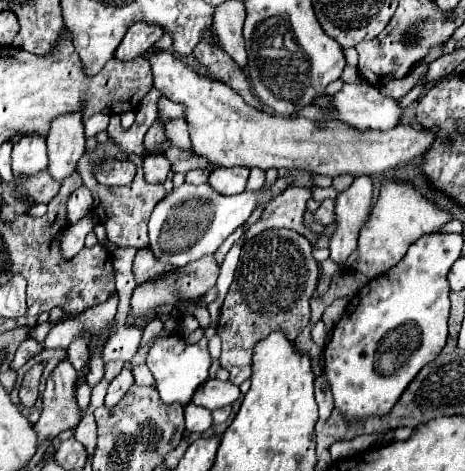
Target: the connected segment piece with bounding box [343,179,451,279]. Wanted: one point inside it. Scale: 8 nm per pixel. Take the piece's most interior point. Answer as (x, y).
(401, 216)

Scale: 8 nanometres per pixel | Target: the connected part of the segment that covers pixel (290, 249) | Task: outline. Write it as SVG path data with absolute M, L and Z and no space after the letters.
M267 229L259 233L257 237L251 237L245 241L239 265L235 271L235 279L229 287L229 293L223 301L219 323L217 323L217 333L221 337L223 349L221 349L221 367L229 371L229 381L235 385L241 385L245 379L251 377L251 365L253 365L253 347L257 341L265 339L273 331L281 331L289 341L295 341L297 333L301 327L307 325L309 321L309 299L317 287L317 263L311 255L313 247L311 243L301 237L299 233L293 233L289 229Z

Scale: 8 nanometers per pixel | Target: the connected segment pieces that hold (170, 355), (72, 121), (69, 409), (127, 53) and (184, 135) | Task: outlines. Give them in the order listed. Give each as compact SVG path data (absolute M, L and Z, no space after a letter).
M161 337L155 341L147 355L147 367L155 377L155 387L159 389L163 403L181 403L187 405L195 391L209 379L211 355L207 351L207 341L199 341L195 345L185 345L179 337Z
M73 111L59 115L49 131L47 147L49 147L49 173L63 181L69 173L75 171L79 157L85 151L85 127L83 127L83 113Z
M63 361L51 371L47 387L43 391L43 413L35 423L39 435L39 445L47 437L57 437L57 433L67 429L77 429L81 421L81 411L75 401L75 387L79 375L69 361Z
M133 25L129 33L123 37L121 45L115 51L115 57L121 61L131 61L141 57L153 47L153 41L161 37L161 29L153 29L153 25Z
M169 119L165 121L165 137L167 141L171 141L171 145L175 147L191 147L189 145L189 131L183 119Z

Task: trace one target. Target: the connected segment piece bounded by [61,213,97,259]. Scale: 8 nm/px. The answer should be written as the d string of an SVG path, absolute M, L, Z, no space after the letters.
M91 213L87 217L83 217L77 225L71 225L63 231L63 235L61 235L61 257L63 259L75 257L83 249L85 235L93 229L95 223L97 223L97 219L93 219L93 213Z

